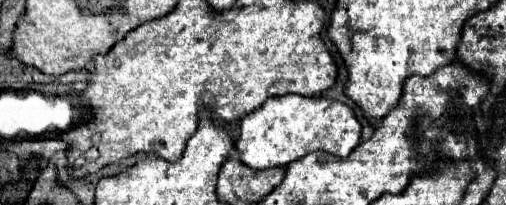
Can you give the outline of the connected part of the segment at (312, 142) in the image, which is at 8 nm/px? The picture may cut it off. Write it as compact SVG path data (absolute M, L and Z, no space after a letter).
M300 94L272 96L260 108L242 118L236 152L244 164L256 170L288 166L314 150L324 150L328 154L346 158L360 144L360 130L362 126L354 110L340 100L322 96L308 98Z

